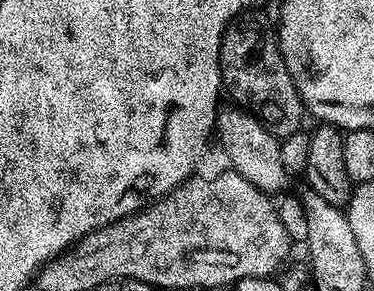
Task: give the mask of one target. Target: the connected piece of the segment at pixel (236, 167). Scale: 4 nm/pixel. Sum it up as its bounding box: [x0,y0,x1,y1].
[215,106,291,194]

